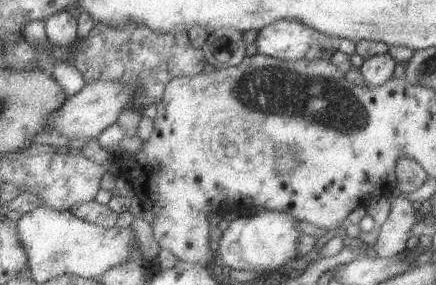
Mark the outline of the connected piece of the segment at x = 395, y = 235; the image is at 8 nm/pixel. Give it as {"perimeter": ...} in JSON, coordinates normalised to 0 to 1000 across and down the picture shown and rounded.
{"perimeter":[[[908,674],[890,768],[872,793],[867,846],[851,891],[867,902],[904,902],[929,881],[940,811],[959,782],[959,744],[924,677]]]}

